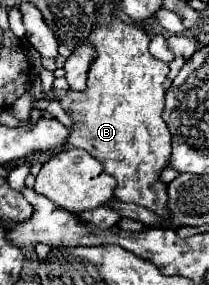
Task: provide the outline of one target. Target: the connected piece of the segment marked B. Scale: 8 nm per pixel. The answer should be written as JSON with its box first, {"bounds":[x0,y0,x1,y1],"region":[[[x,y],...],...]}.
{"bounds":[54,18,172,214],"region":[[[120,18],[96,24],[86,42],[96,48],[86,90],[76,94],[70,90],[54,90],[56,100],[74,122],[70,128],[70,144],[90,152],[116,178],[116,198],[164,214],[168,212],[166,184],[158,182],[158,174],[172,150],[170,132],[162,120],[168,64],[150,54],[150,36],[144,26],[128,24]]]}

